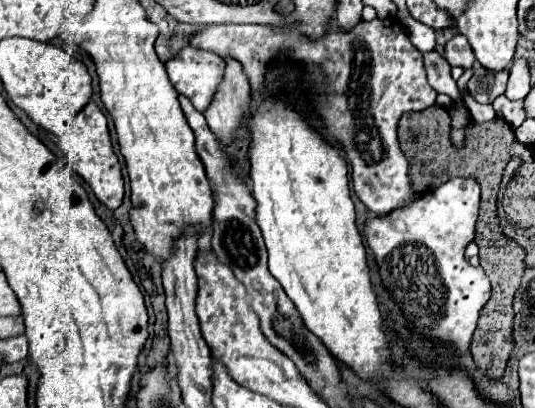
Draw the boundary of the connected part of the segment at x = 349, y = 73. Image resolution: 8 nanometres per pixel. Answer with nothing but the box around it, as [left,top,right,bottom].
[191,18,437,216]

